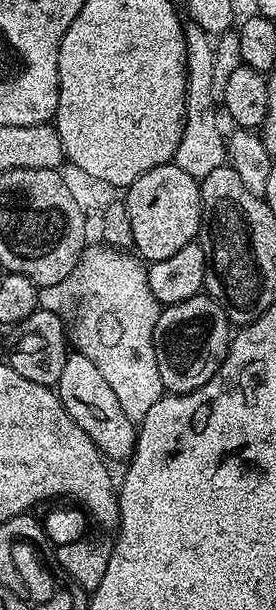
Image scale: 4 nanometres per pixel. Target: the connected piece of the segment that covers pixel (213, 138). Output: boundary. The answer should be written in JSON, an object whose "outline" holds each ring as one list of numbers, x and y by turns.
{"outline":[[190,26,186,31,186,125,180,138,180,146,176,146,176,154,172,163,180,166,184,174,192,174,192,178,201,182,212,170,223,167,227,163,227,137,222,136,222,128,218,125,220,104,213,88,215,81,212,60,214,44,203,28]]}

